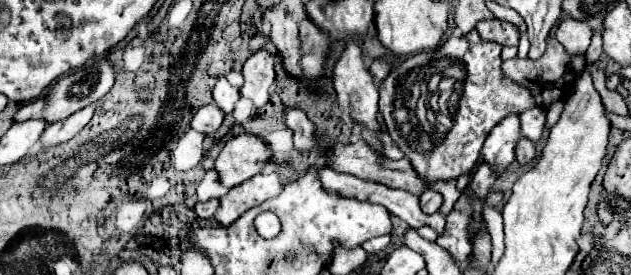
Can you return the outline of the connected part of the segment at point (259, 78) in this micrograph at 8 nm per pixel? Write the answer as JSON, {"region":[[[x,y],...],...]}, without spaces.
{"region":[[[257,50],[243,66],[245,84],[241,86],[241,96],[249,98],[255,108],[261,108],[269,102],[269,88],[275,82],[273,58],[265,50]]]}

